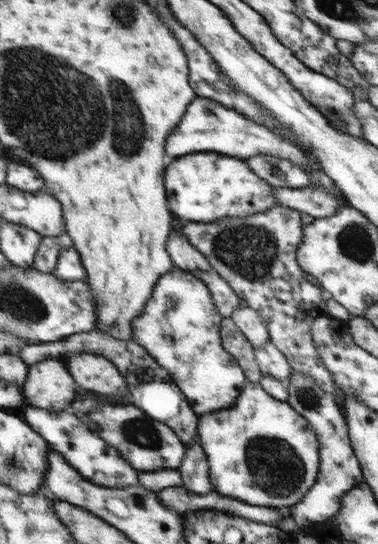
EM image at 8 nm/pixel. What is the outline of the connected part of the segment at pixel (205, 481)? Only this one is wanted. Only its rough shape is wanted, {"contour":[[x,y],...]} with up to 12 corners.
{"contour":[[188,444],[182,486],[197,494],[212,491],[209,460],[202,444]]}

